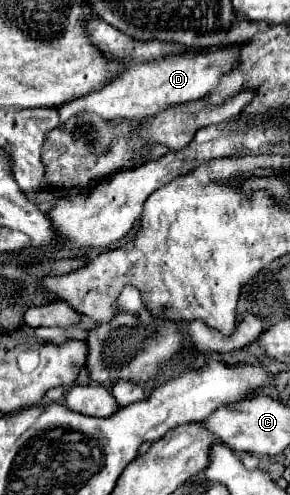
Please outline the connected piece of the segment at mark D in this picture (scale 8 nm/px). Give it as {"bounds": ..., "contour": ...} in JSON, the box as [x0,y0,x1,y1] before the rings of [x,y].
{"bounds":[56,44,242,122],"contour":[[[230,44],[204,54],[178,54],[178,56],[172,54],[160,60],[134,64],[126,72],[122,72],[116,80],[112,80],[112,84],[106,84],[102,90],[58,106],[56,110],[58,110],[60,122],[66,122],[72,116],[78,116],[82,112],[92,112],[104,120],[144,118],[144,116],[154,116],[172,104],[204,98],[220,84],[220,80],[228,72],[234,70],[240,48],[242,44]]]}

